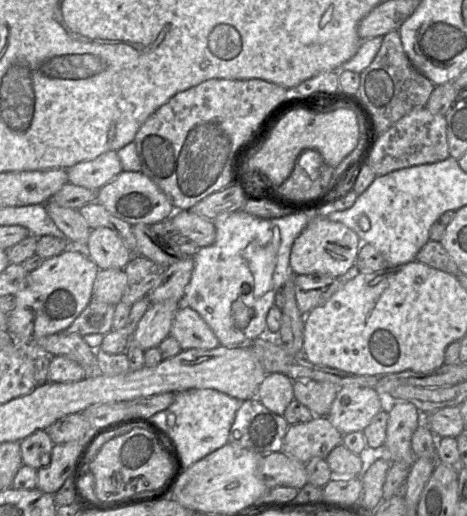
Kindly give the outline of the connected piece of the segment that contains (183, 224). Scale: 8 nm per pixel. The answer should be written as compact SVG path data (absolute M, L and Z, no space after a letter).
M175 210L170 221L179 233L189 237L199 247L210 246L215 242L216 228L212 220L189 210Z

